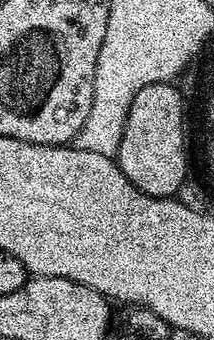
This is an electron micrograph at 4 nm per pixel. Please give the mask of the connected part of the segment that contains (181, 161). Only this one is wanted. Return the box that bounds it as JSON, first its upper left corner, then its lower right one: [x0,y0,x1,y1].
[116,81,188,197]

